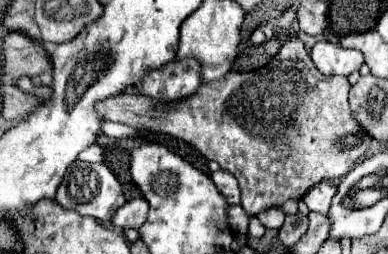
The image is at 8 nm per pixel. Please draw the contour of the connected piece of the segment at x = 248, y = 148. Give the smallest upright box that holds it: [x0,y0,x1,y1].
[96,38,372,214]

